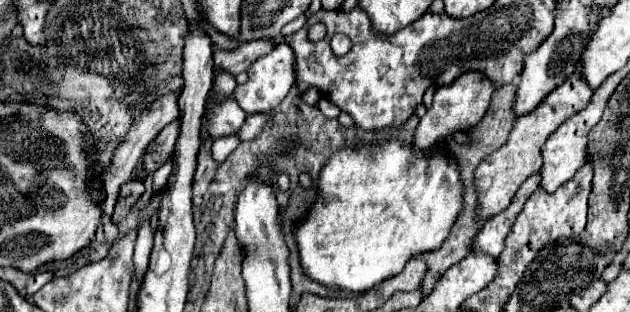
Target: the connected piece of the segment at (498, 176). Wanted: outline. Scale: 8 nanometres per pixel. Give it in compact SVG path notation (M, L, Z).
M576 69L564 85L560 85L556 91L552 91L548 95L548 99L544 99L544 103L536 111L532 111L532 115L520 117L514 123L514 129L508 137L508 143L502 149L498 149L496 153L488 155L476 169L474 185L476 185L476 191L478 191L478 201L482 203L480 205L480 217L482 219L488 219L488 217L504 211L504 207L508 207L508 203L516 195L518 187L530 175L534 175L542 169L542 165L544 165L544 157L542 157L544 143L566 119L570 119L574 113L582 111L588 105L588 99L592 97L592 93L594 93L594 89L590 89L584 75L580 75L580 69Z

